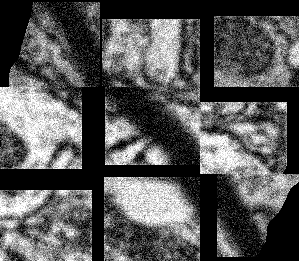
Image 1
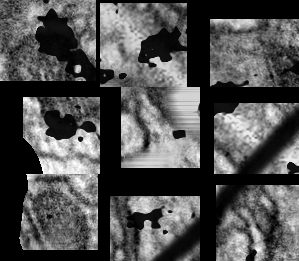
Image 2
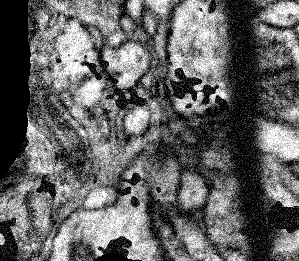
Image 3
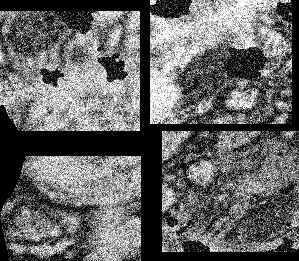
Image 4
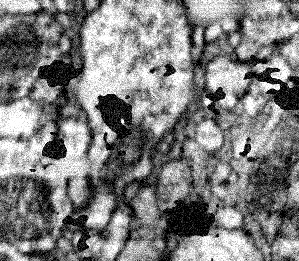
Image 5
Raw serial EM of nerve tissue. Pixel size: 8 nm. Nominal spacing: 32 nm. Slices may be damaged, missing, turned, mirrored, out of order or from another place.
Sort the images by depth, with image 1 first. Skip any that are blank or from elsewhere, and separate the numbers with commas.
1, 3, 5, 2, 4

